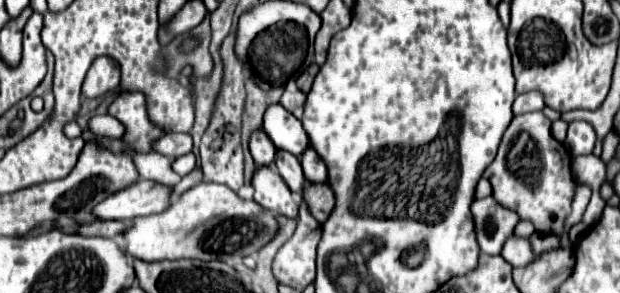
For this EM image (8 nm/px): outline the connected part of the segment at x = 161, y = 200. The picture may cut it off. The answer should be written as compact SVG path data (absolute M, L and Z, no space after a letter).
M138 180L130 189L114 193L100 205L96 205L94 215L100 219L120 219L130 221L134 217L154 215L164 211L172 203L172 187L150 180Z

